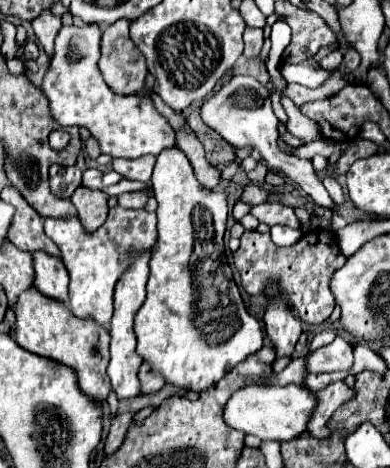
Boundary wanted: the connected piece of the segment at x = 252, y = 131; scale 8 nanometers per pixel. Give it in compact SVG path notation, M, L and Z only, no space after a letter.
M235 75L231 77L225 85L221 85L217 89L217 93L213 93L209 99L203 101L201 105L201 119L207 127L211 127L213 131L217 131L227 143L235 145L235 147L245 147L245 145L253 145L261 157L265 159L267 167L275 169L277 173L283 173L287 179L295 181L299 187L303 187L303 191L323 209L335 209L333 199L329 197L321 177L315 173L311 161L305 159L297 159L293 155L287 155L279 149L277 141L279 141L279 133L277 133L277 125L279 119L275 117L273 109L271 109L271 99L269 99L269 91L265 85L261 85L257 79L253 77L245 77L245 75Z

